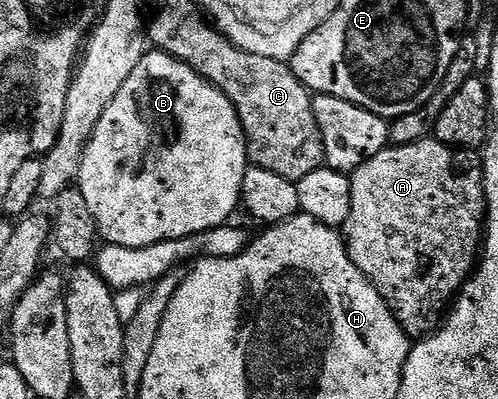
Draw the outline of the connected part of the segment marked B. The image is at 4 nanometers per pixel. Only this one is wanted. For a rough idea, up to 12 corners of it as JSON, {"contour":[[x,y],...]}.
{"contour":[[152,49],[78,186],[130,249],[225,226],[248,143],[232,102]]}

